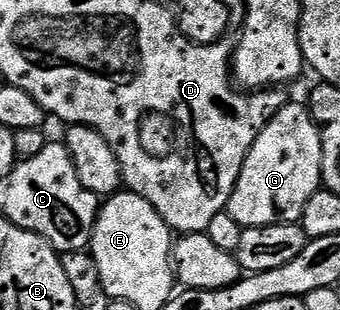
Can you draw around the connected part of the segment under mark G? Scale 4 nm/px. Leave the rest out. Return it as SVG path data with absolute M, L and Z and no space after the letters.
M295 100L288 101L265 124L265 128L257 136L253 148L249 148L249 156L245 156L245 164L241 168L241 176L227 202L226 213L237 220L244 228L249 226L275 226L278 222L298 223L305 212L305 204L319 191L323 181L323 135L319 125L313 120L310 109Z

